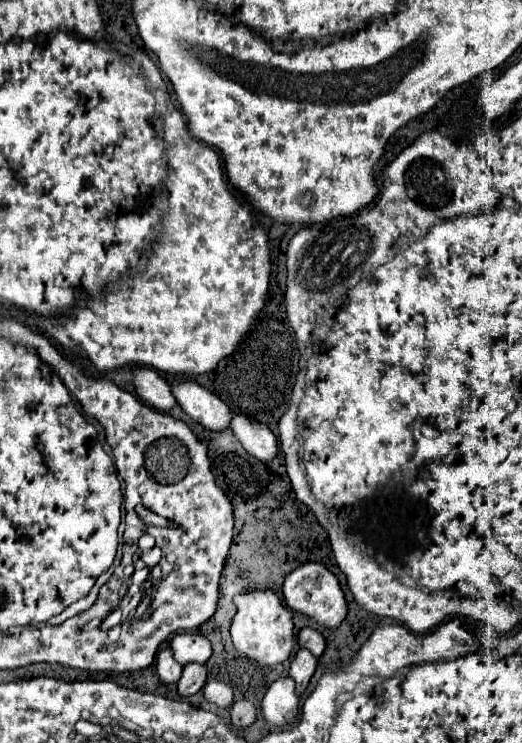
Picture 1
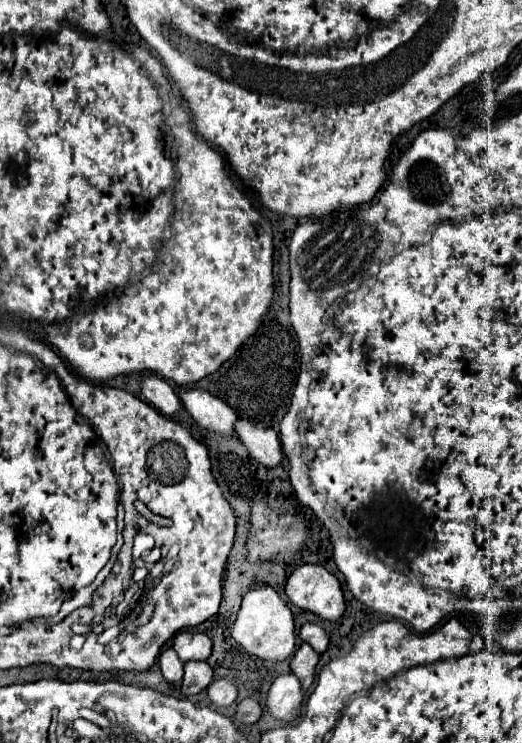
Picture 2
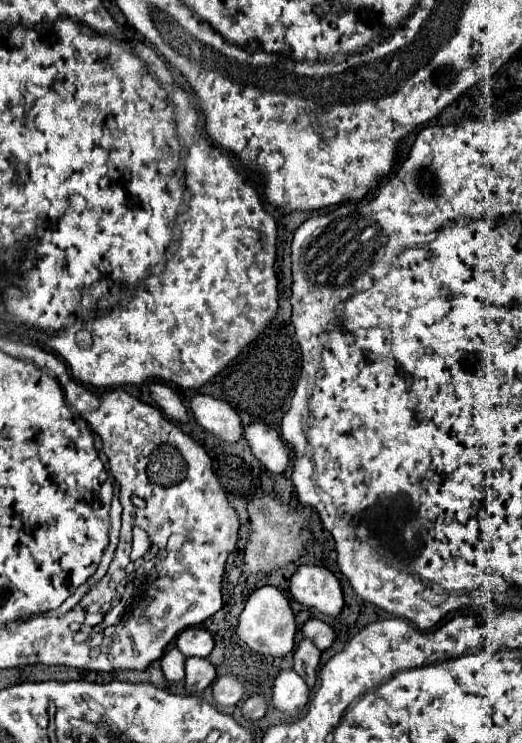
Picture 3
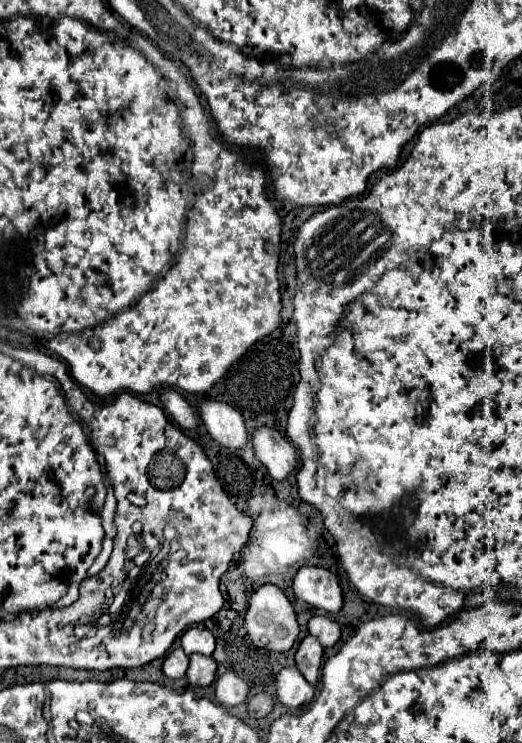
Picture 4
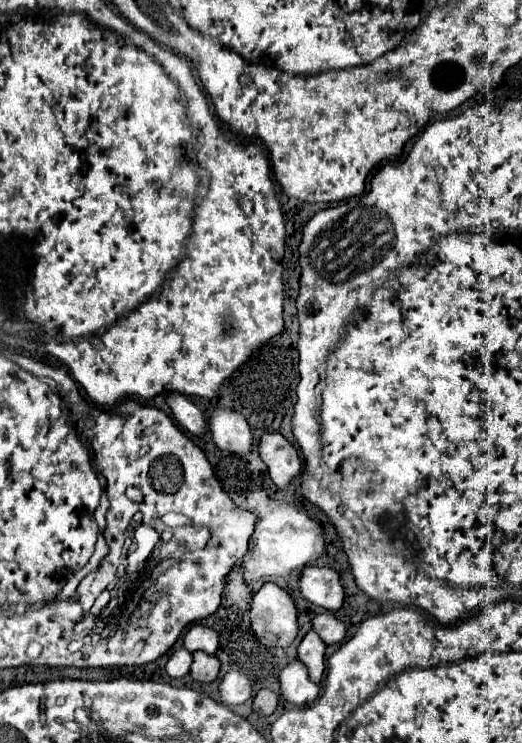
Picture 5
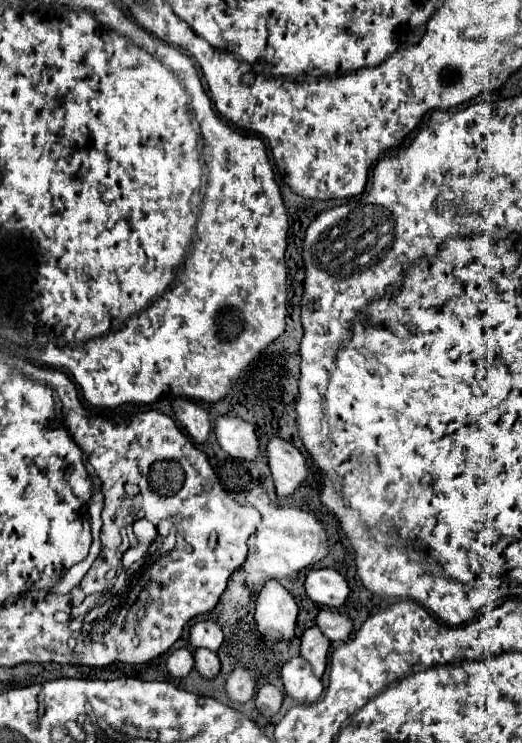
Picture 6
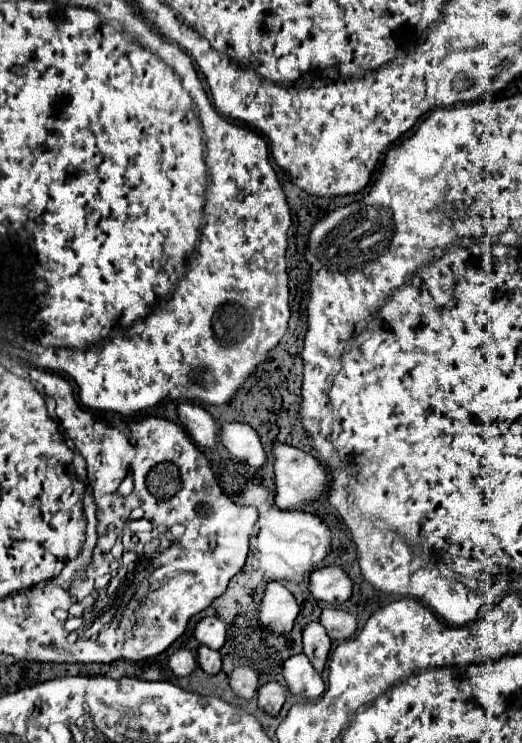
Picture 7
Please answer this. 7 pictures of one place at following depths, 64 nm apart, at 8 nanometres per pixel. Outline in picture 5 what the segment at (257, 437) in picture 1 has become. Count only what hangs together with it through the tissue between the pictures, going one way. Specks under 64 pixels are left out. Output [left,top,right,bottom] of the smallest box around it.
[260,432,302,490]

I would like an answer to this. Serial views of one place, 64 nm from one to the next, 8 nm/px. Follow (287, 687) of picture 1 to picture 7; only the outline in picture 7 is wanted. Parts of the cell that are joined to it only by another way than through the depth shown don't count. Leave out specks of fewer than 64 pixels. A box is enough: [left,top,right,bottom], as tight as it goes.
[284,654,324,698]

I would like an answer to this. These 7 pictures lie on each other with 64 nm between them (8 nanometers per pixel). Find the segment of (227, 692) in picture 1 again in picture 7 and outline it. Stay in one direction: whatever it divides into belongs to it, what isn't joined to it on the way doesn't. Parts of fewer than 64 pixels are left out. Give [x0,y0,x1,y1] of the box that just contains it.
[230,666,258,698]

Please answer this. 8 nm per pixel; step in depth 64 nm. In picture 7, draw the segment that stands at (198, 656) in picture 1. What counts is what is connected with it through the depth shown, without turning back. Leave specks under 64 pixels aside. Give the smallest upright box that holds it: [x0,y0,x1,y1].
[194,616,226,650]

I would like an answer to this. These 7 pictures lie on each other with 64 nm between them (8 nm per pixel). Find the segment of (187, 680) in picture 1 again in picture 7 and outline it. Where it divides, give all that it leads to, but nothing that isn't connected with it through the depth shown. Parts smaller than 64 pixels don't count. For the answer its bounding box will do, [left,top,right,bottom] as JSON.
[198,646,222,674]

